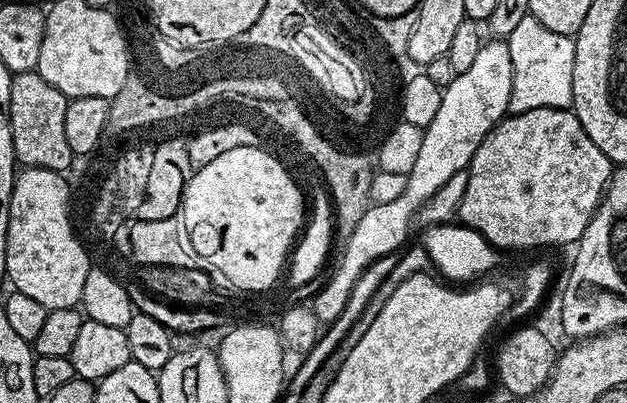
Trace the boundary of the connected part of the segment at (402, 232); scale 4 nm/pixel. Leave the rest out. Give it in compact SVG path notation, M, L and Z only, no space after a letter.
M488 40L470 68L457 74L449 86L443 87L442 104L438 104L434 120L430 120L423 131L418 157L413 160L414 168L406 172L408 178L405 188L393 202L378 202L369 207L362 220L356 224L354 232L343 243L344 255L340 258L340 267L333 272L332 279L317 292L316 302L311 303L311 308L321 323L328 324L343 312L356 281L363 276L364 269L371 262L376 262L387 254L395 255L409 241L408 229L412 226L412 217L415 214L417 217L423 211L430 196L434 196L434 192L438 192L438 188L442 188L442 184L446 184L446 180L450 180L454 172L467 171L474 152L478 152L478 144L482 144L485 136L508 114L513 80L514 64L510 64L507 41Z

